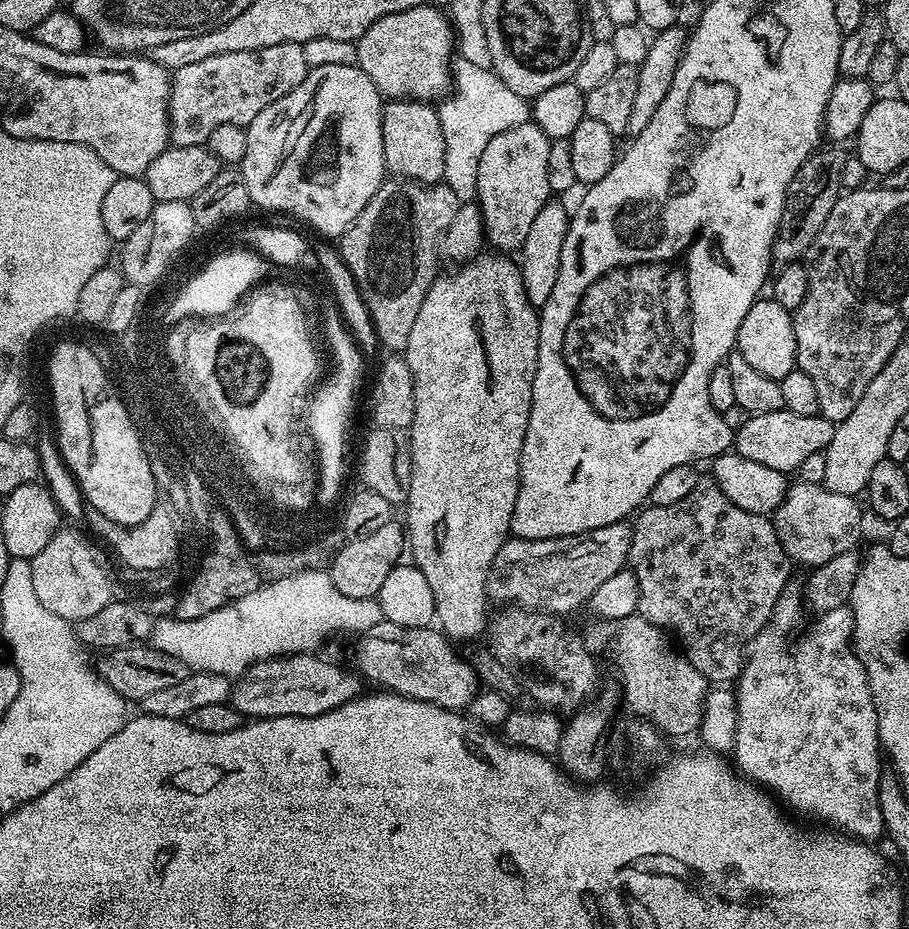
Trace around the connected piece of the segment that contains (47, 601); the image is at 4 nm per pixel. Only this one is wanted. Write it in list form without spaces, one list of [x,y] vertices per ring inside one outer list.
[[[57,531],[46,547],[30,562],[30,574],[34,578],[34,591],[38,593],[38,602],[58,614],[58,618],[75,622],[89,618],[114,600],[112,584],[104,573],[102,565],[96,561],[92,548],[76,532]]]

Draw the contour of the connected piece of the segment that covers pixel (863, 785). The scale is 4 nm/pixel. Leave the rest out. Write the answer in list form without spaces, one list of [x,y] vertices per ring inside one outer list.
[[[792,590],[785,591],[779,602],[776,603],[776,608],[772,611],[772,616],[766,622],[766,626],[752,640],[752,647],[748,649],[748,659],[744,661],[744,668],[734,684],[734,695],[736,697],[734,757],[736,756],[737,764],[735,764],[735,767],[742,776],[769,793],[775,794],[785,805],[788,803],[790,807],[797,808],[798,811],[805,812],[808,816],[817,816],[818,819],[825,820],[828,823],[825,825],[831,826],[849,837],[865,842],[876,842],[879,836],[885,835],[882,806],[878,802],[878,790],[880,789],[880,777],[882,775],[882,769],[880,769],[882,745],[880,731],[878,730],[876,704],[872,700],[872,689],[868,685],[868,675],[864,669],[864,664],[856,654],[852,639],[852,610],[851,607],[845,606],[819,613],[815,618],[812,618],[816,620],[810,621],[800,632],[800,608],[802,609],[801,597],[797,593],[795,596]]]

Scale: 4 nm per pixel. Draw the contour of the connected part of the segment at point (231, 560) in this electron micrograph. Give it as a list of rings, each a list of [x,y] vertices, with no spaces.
[[[220,510],[220,518],[216,518],[216,532],[220,530],[220,544],[214,546],[214,552],[208,556],[204,570],[198,578],[194,578],[192,588],[183,599],[174,604],[174,616],[177,620],[192,621],[222,606],[232,603],[238,598],[245,597],[261,585],[260,575],[257,574],[256,565],[249,563],[246,548],[238,535],[231,520],[223,517]]]

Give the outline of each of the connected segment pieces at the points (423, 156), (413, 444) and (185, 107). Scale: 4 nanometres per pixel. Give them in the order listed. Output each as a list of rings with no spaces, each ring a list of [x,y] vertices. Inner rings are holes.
[[[389,99],[382,114],[382,150],[385,169],[393,177],[416,180],[420,184],[438,184],[443,181],[446,164],[446,143],[437,109],[431,103]]]
[[[484,250],[463,261],[457,268],[460,269],[450,273],[449,276],[437,275],[429,285],[428,293],[414,318],[414,324],[410,326],[410,336],[402,353],[405,362],[410,366],[410,374],[414,378],[414,418],[411,428],[406,432],[408,447],[412,449],[412,473],[406,501],[406,509],[408,508],[406,548],[410,556],[412,552],[411,563],[422,572],[434,596],[435,623],[438,625],[439,631],[453,642],[472,640],[479,632],[481,635],[490,619],[488,577],[492,575],[492,563],[498,550],[510,536],[514,502],[518,498],[518,486],[520,485],[520,455],[526,438],[526,426],[530,418],[532,383],[536,373],[538,346],[540,345],[538,310],[532,305],[526,294],[526,286],[522,282],[522,274],[515,259],[496,250]]]
[[[282,42],[281,44],[275,44],[274,46],[262,46],[256,50],[234,50],[233,52],[226,52],[224,54],[214,54],[208,58],[202,58],[200,62],[190,62],[188,66],[182,66],[181,68],[175,69],[170,76],[172,89],[168,95],[168,127],[170,129],[171,143],[175,146],[207,145],[210,134],[214,134],[214,130],[217,126],[233,124],[239,128],[244,128],[251,120],[258,118],[258,114],[262,110],[266,110],[266,106],[270,106],[276,100],[281,100],[283,96],[290,94],[290,90],[294,90],[294,86],[298,86],[302,83],[305,74],[308,73],[309,67],[310,65],[306,62],[304,50],[301,45]]]

